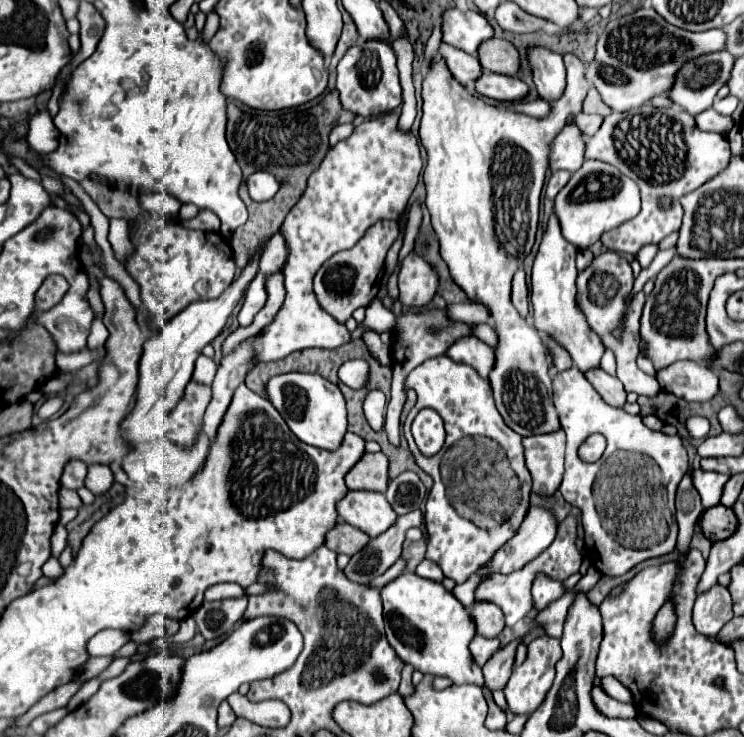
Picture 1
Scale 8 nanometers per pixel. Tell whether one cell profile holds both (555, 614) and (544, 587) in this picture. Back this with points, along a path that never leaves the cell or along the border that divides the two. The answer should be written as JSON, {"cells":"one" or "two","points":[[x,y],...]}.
{"cells":"two","points":[[540,611],[547,608],[547,606],[550,606],[553,602],[555,602],[555,600],[561,598],[561,596],[563,596],[565,592]]}

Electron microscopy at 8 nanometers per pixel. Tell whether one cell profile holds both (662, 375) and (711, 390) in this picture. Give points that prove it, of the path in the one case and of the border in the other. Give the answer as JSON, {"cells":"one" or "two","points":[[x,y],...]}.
{"cells":"one","points":[[680,368]]}

